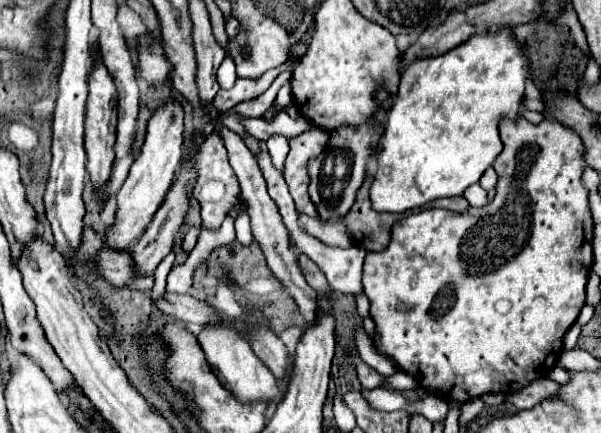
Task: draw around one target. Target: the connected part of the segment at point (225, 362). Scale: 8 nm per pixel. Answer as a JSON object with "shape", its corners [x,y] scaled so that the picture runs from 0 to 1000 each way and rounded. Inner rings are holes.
{"shape":[[[348,753],[344,762],[334,762],[328,781],[358,868],[394,924],[401,928],[424,928],[424,924],[464,928],[468,924],[471,905],[461,896],[458,868],[421,818],[414,790],[408,781],[398,781],[398,762],[391,762],[391,753]]]}

